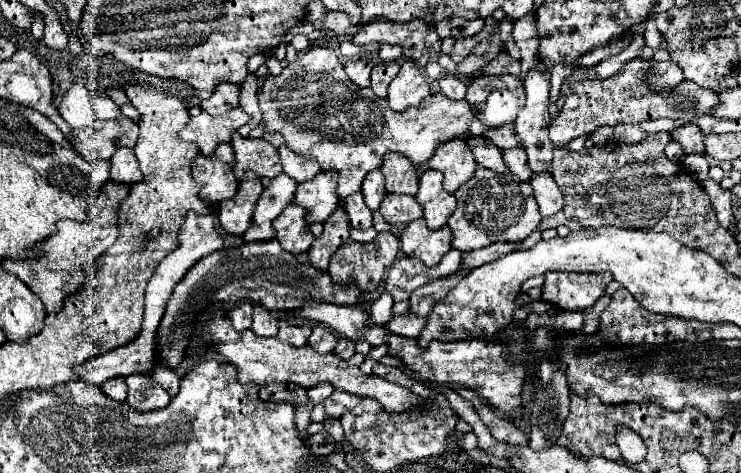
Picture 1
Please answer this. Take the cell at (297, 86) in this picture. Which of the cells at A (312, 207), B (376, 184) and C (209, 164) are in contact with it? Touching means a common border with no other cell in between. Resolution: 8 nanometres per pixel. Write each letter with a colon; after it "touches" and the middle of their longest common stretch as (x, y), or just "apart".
A: touches (337, 181)
B: touches (366, 175)
C: apart

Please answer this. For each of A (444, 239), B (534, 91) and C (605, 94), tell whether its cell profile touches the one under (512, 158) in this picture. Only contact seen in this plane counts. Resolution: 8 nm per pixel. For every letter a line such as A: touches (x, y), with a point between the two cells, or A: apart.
A: apart
B: touches (527, 159)
C: apart

